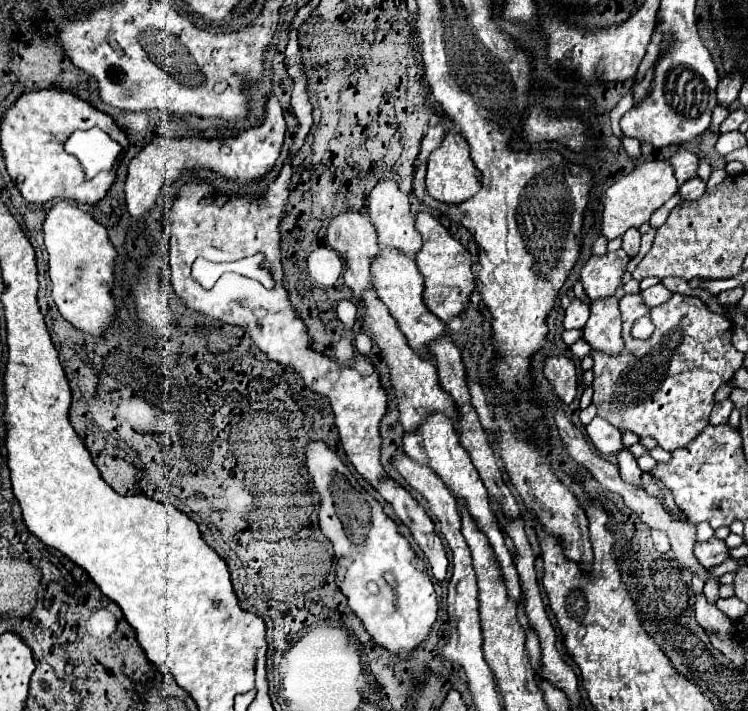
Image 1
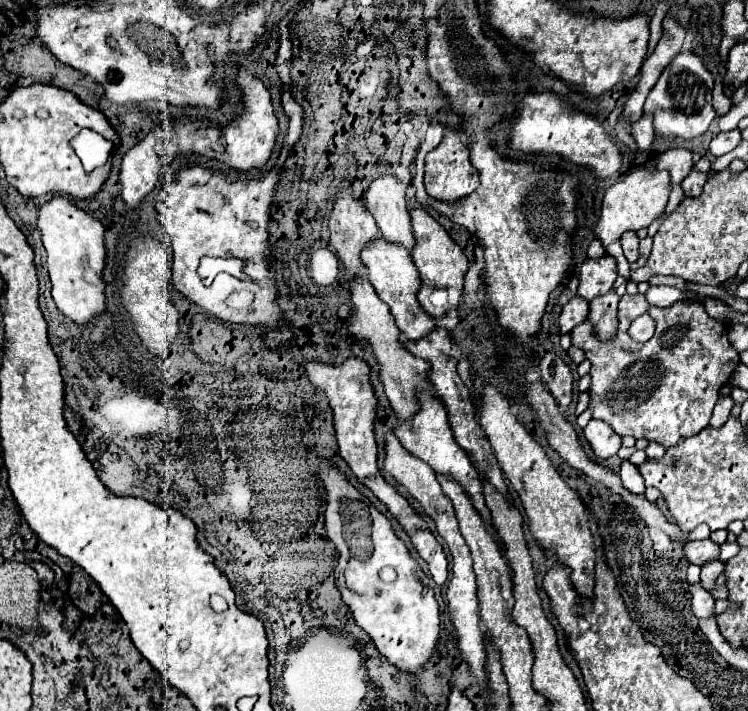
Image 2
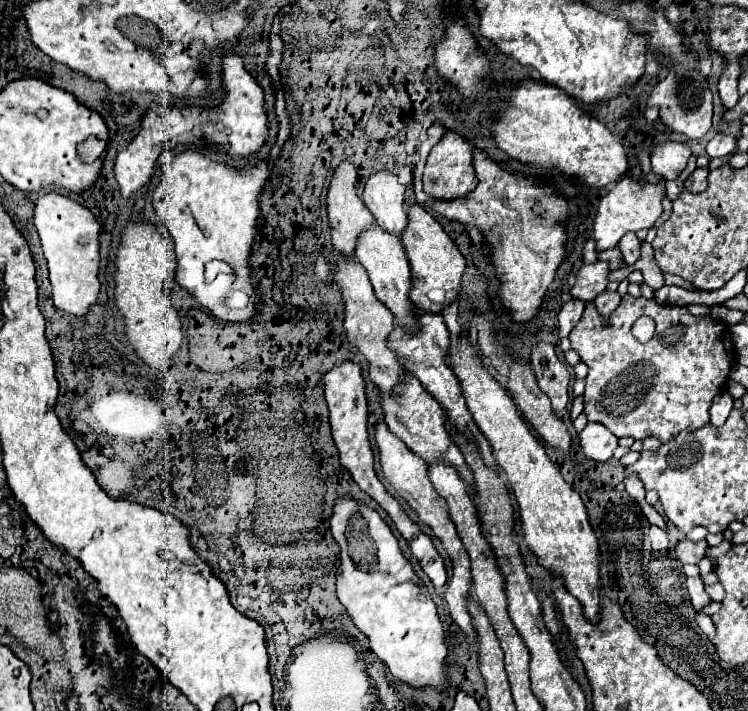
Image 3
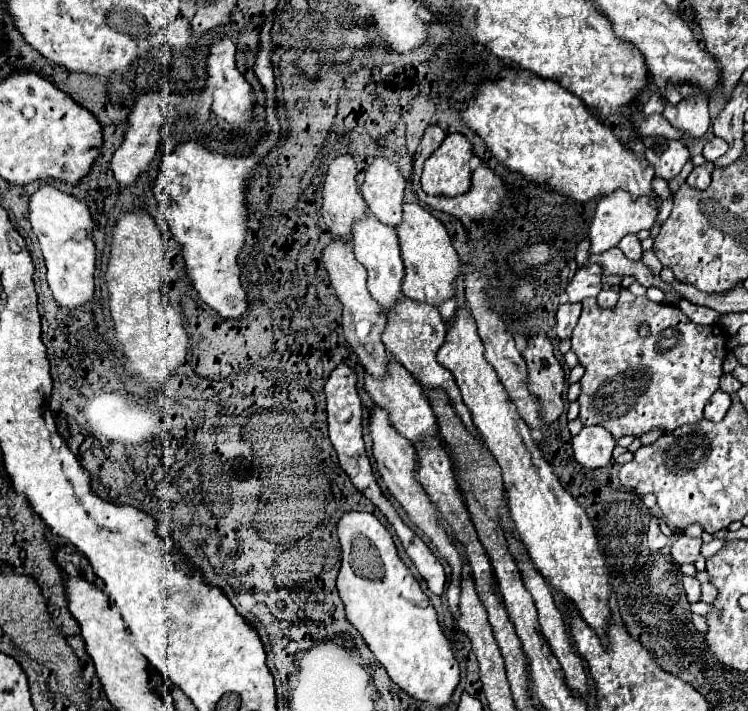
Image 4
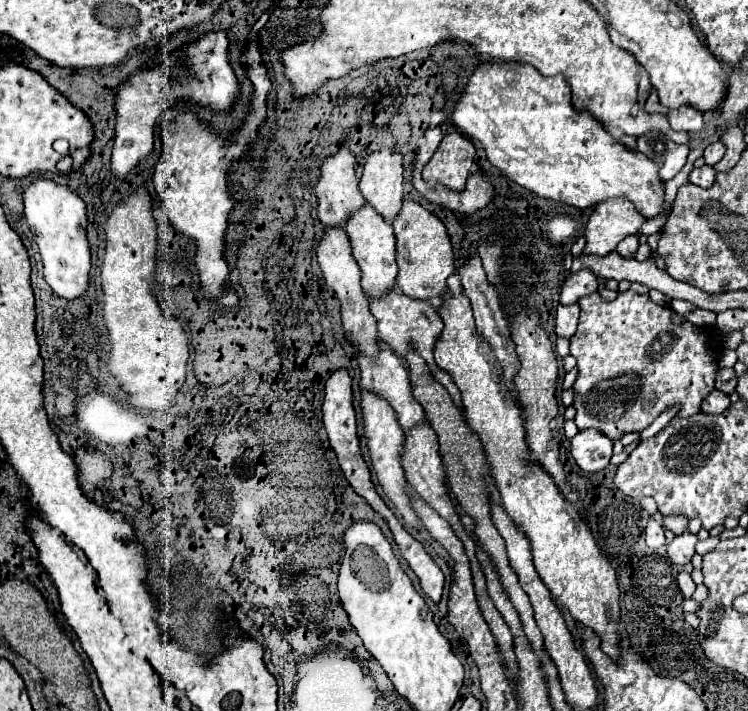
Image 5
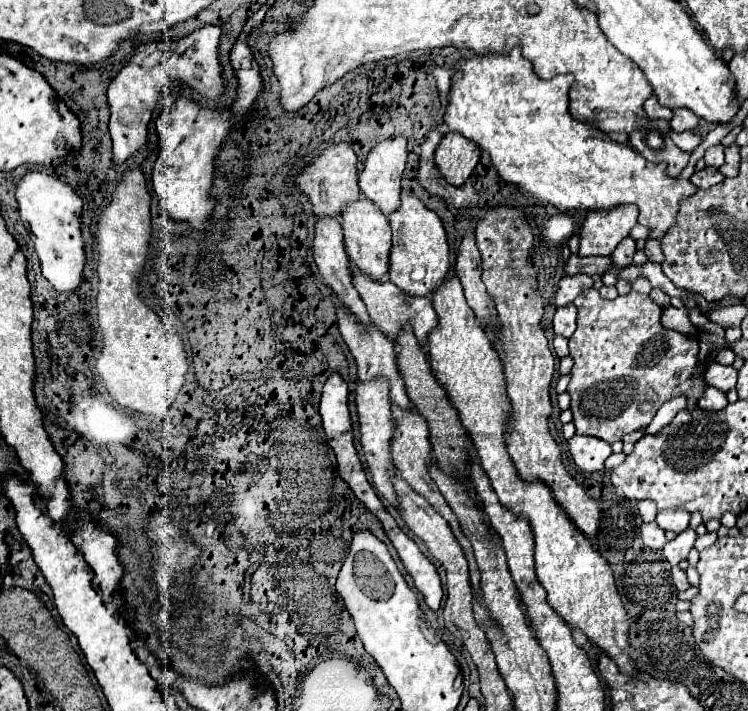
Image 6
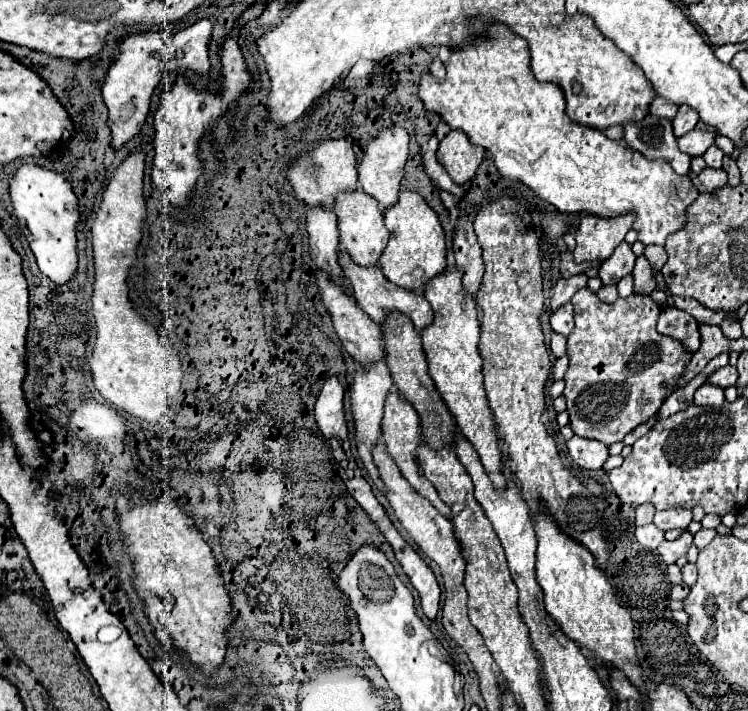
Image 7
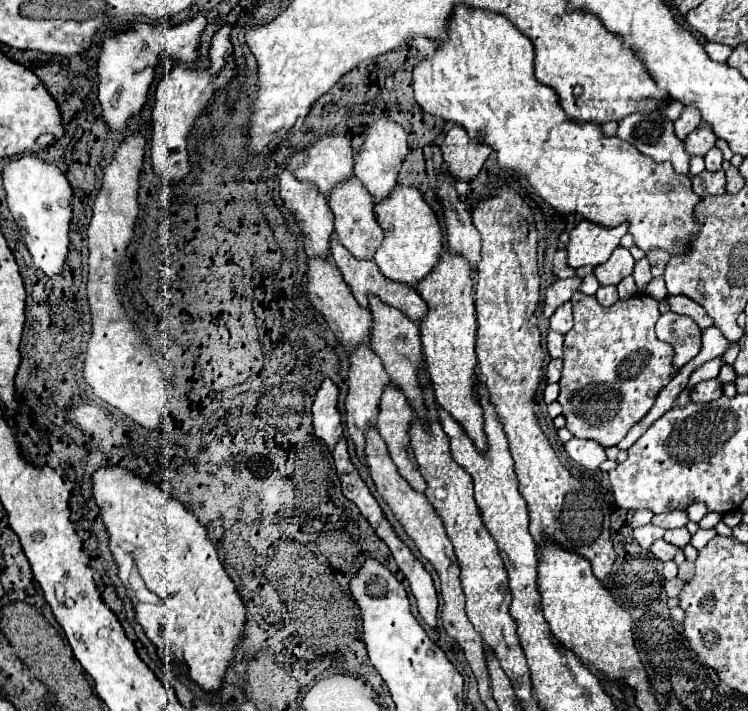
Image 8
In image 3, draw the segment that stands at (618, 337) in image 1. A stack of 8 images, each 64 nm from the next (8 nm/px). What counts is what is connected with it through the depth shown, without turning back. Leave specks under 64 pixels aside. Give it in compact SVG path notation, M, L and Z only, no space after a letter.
M610 290L602 292L602 294L596 296L596 300L594 300L594 306L596 306L598 314L604 316L604 318L610 318L612 312L618 308L618 304L620 304L620 294L618 294L618 292L610 292Z

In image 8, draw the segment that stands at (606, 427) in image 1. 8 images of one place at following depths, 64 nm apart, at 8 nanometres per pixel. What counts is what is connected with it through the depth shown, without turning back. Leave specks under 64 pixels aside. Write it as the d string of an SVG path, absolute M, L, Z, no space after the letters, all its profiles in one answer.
M572 438L564 444L568 456L580 464L582 468L588 468L588 470L596 470L604 460L606 460L606 452L604 448L594 442L594 440L582 440L582 438Z

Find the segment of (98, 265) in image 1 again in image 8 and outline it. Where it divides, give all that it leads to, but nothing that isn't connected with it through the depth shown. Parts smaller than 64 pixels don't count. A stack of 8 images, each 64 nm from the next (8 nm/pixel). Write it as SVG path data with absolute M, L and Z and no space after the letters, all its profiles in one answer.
M22 156L4 168L4 190L8 208L20 226L34 264L50 278L60 276L68 264L72 222L72 188L68 178L38 156Z

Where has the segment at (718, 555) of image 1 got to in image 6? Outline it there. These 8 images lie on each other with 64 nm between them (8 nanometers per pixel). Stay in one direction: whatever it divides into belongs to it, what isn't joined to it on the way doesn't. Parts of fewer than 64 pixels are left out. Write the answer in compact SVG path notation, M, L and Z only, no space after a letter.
M686 528L672 542L664 544L664 558L672 566L678 566L682 560L688 560L688 554L690 554L690 550L694 546L694 540L696 540L696 532L692 528Z

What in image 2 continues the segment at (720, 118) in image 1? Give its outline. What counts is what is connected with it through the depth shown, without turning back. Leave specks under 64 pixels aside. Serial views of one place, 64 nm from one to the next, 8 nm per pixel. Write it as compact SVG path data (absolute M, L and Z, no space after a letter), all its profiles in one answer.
M719 74L714 82L714 90L712 90L713 106L718 116L722 117L726 114L732 104L731 99L723 94L723 74Z

